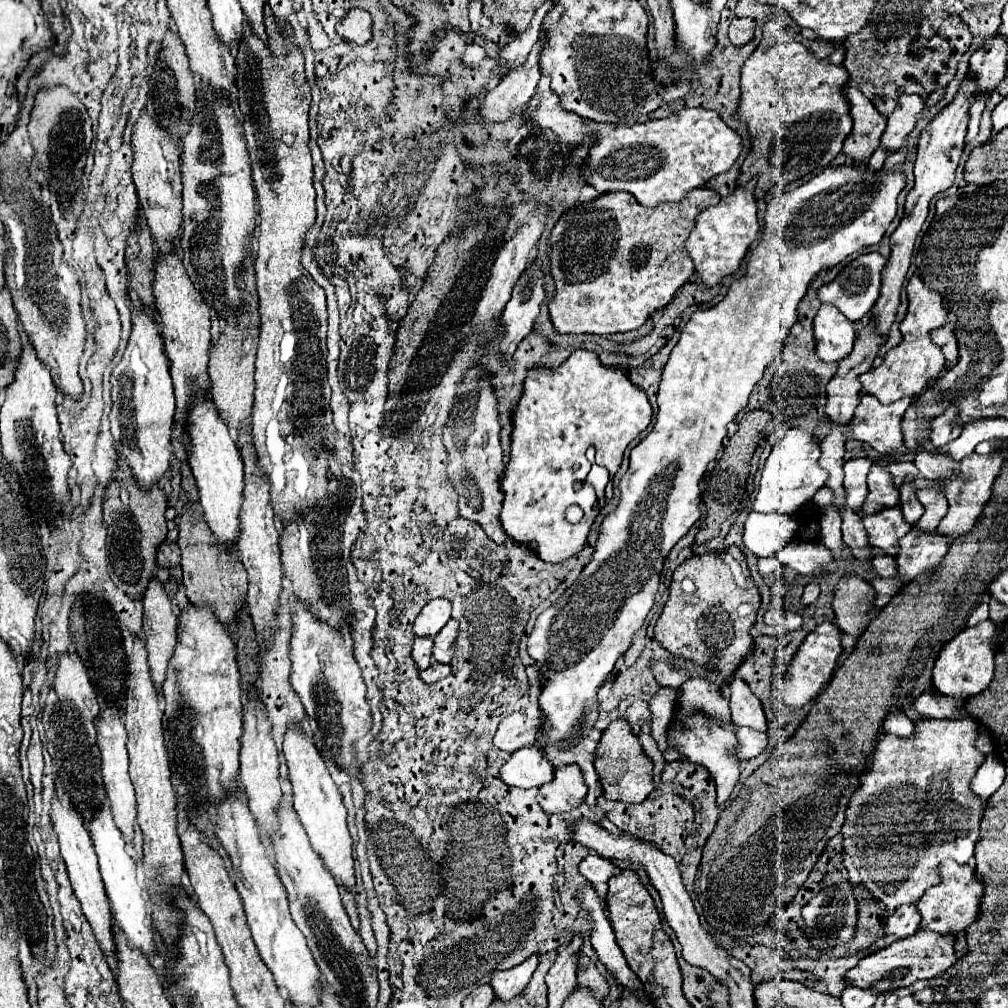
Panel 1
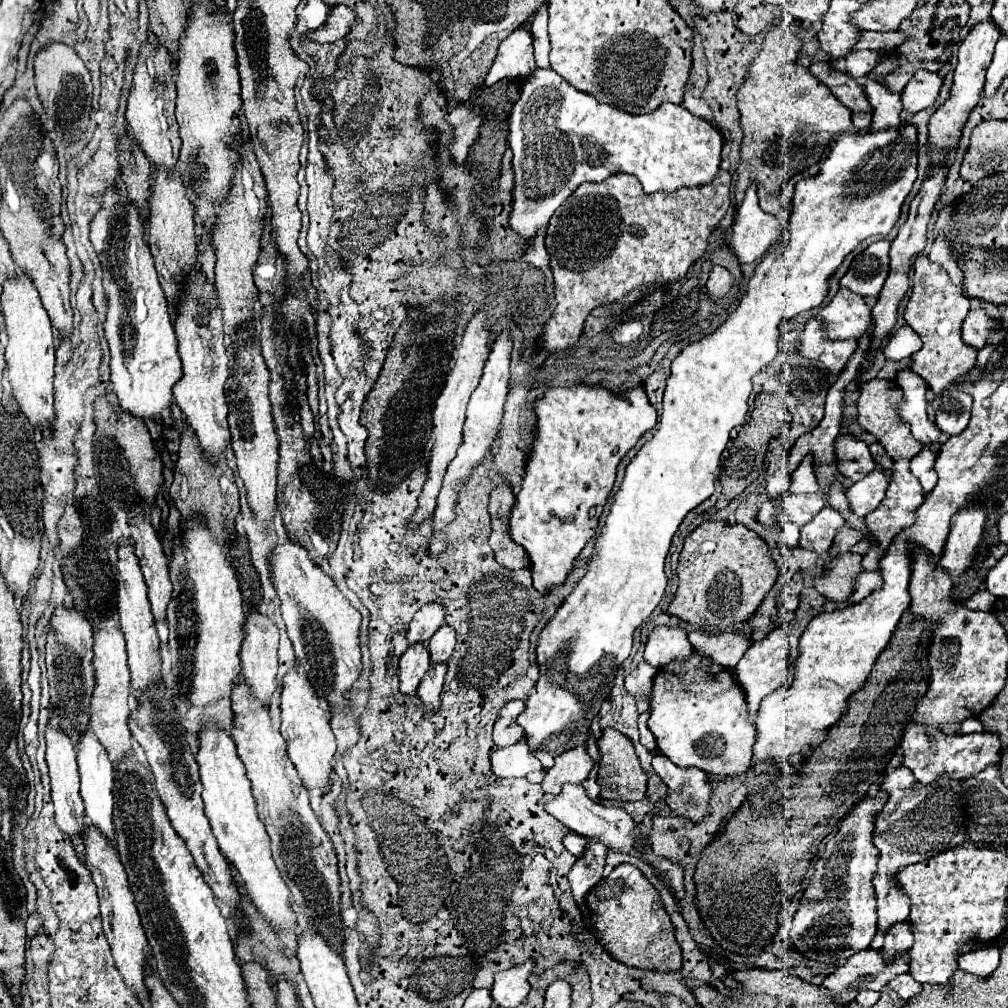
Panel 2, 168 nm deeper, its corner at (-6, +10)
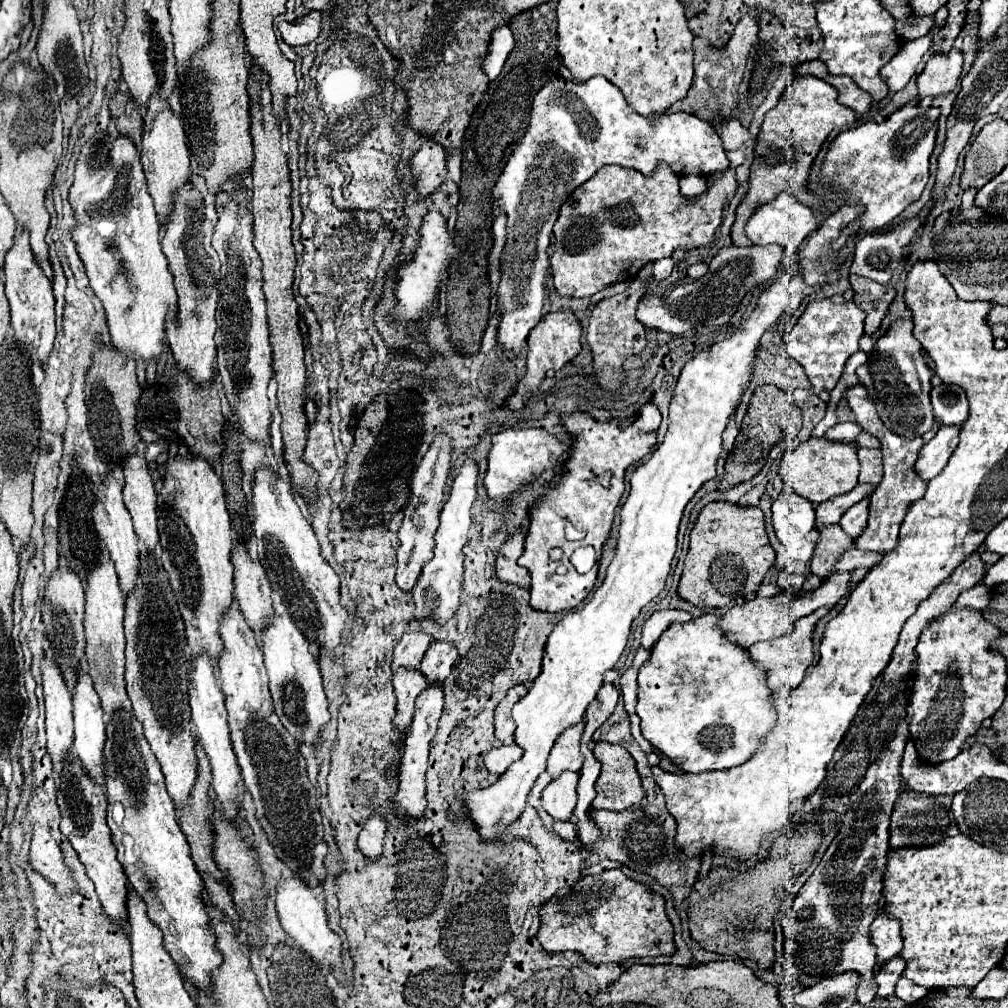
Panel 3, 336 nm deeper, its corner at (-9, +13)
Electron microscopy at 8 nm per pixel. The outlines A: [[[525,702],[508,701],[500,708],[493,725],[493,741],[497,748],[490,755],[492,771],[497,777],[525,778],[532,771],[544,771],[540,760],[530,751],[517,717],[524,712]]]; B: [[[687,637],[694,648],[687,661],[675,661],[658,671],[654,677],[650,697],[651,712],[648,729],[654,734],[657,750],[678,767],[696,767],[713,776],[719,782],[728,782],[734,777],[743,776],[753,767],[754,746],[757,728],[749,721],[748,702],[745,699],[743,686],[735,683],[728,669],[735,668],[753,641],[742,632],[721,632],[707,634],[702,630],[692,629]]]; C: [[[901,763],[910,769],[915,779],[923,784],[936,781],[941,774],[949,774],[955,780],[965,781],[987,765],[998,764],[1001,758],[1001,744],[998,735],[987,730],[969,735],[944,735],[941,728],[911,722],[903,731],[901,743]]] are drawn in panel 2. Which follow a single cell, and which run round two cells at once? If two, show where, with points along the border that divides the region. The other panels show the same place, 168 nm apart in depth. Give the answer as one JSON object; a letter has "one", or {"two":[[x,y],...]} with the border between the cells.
{"A":{"two":[[524,738],[507,746],[497,748]]},"B":{"two":[[695,651],[711,661],[727,669]]},"C":"one"}

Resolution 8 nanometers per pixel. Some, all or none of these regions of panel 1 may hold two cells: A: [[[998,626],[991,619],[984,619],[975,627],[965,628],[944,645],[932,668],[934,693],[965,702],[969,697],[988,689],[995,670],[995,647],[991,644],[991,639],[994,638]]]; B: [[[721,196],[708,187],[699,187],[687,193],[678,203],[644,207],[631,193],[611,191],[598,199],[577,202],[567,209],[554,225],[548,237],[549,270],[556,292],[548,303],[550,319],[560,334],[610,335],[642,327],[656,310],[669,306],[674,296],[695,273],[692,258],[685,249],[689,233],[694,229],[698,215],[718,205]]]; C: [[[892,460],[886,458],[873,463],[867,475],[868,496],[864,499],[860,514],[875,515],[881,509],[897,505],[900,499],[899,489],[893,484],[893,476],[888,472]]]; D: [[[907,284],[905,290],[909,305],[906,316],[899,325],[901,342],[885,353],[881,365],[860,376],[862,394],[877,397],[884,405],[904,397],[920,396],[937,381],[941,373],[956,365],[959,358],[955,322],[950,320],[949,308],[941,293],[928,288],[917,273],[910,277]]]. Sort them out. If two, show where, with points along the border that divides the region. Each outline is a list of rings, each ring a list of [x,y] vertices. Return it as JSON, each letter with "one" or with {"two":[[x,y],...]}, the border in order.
{"A":"one","B":"one","C":"one","D":{"two":[[950,320],[930,335],[932,342],[946,358],[949,366]]}}

